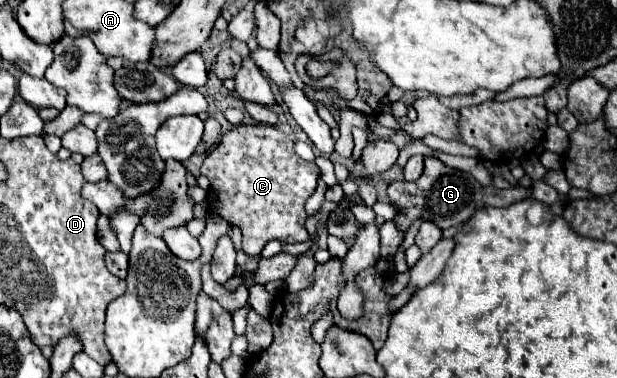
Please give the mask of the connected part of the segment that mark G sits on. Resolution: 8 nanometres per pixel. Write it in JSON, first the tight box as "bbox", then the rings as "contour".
{"bbox":[388,157,486,233],"contour":[[[426,157],[424,173],[418,181],[394,181],[388,185],[388,199],[392,207],[398,211],[394,223],[398,231],[406,233],[414,221],[430,221],[438,225],[442,231],[450,227],[458,227],[466,223],[480,207],[486,205],[484,187],[470,175],[458,169],[444,165],[438,157]]]}

